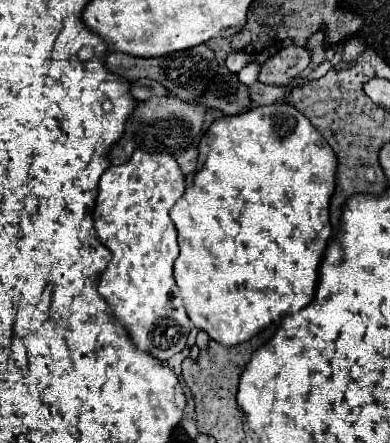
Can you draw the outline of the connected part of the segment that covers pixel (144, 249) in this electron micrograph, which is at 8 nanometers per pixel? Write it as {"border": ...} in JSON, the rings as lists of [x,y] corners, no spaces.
{"border":[[[136,150],[128,162],[110,166],[102,174],[92,214],[98,240],[112,252],[112,260],[98,280],[98,294],[126,326],[134,346],[160,362],[184,350],[190,332],[190,318],[172,272],[178,258],[178,242],[176,228],[168,216],[182,194],[184,174],[170,154]]]}

